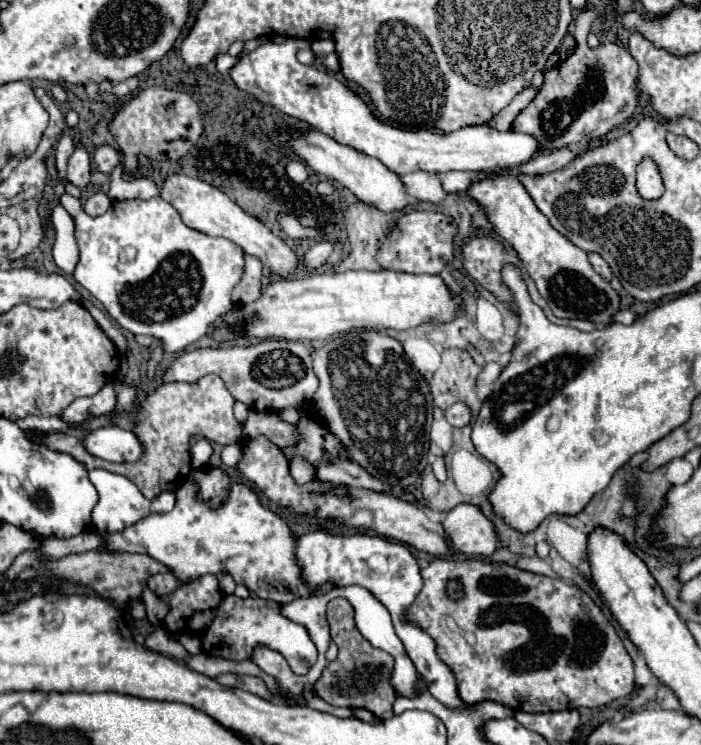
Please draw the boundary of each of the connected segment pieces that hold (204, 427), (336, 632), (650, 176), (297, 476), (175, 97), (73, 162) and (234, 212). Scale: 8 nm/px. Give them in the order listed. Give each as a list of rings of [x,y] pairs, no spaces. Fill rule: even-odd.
[[[208,374],[208,376],[200,378],[198,382],[162,384],[152,394],[148,394],[146,400],[138,406],[136,424],[134,424],[132,432],[142,442],[144,452],[136,462],[114,464],[114,462],[106,462],[102,458],[92,458],[88,452],[84,452],[78,438],[66,434],[66,432],[52,432],[52,434],[46,434],[44,438],[36,438],[36,442],[46,444],[50,450],[70,454],[80,464],[84,464],[86,470],[104,468],[108,472],[122,474],[128,480],[132,480],[146,498],[154,498],[166,490],[174,492],[186,482],[186,478],[190,474],[190,452],[188,452],[190,436],[204,436],[210,442],[218,442],[222,446],[240,442],[242,424],[234,418],[232,406],[234,406],[234,398],[232,398],[232,394],[228,394],[228,388],[224,386],[224,382],[220,382],[220,378],[216,378],[216,374]]]
[[[334,598],[328,602],[328,624],[332,640],[338,646],[338,658],[324,668],[322,678],[316,682],[316,696],[332,706],[368,708],[380,720],[392,718],[392,704],[396,700],[396,690],[390,686],[392,656],[384,650],[374,648],[354,624],[354,608],[344,598]]]
[[[648,160],[640,162],[636,186],[638,186],[638,192],[642,198],[658,198],[662,194],[664,188],[662,188],[658,170],[656,170],[656,166],[652,166],[652,162],[648,162]]]
[[[292,456],[290,460],[292,460],[292,462],[290,462],[290,472],[292,472],[292,476],[294,476],[294,480],[296,480],[298,484],[304,484],[304,482],[310,482],[310,480],[316,478],[314,466],[308,464],[304,458]]]
[[[160,86],[134,94],[120,106],[108,126],[122,150],[124,168],[132,174],[138,170],[138,154],[152,160],[180,160],[184,154],[188,154],[204,130],[198,104],[186,92],[166,90]]]
[[[76,146],[74,154],[68,160],[68,172],[66,180],[80,190],[84,190],[90,184],[90,156],[82,146]]]
[[[172,174],[162,184],[162,198],[174,206],[174,210],[180,214],[182,222],[188,228],[194,228],[208,236],[224,236],[232,242],[236,242],[246,254],[252,254],[262,260],[262,264],[272,268],[272,274],[290,278],[294,276],[296,268],[300,266],[300,260],[294,256],[294,252],[284,244],[282,238],[272,234],[260,220],[246,214],[236,202],[232,202],[222,190],[218,190],[212,184],[200,182],[198,178],[188,178],[182,174]]]

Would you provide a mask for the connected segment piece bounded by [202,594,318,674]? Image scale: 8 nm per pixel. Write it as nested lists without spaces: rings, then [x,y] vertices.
[[[224,596],[220,608],[218,608],[218,616],[212,622],[212,626],[206,630],[204,638],[202,638],[202,648],[206,654],[210,656],[218,656],[218,658],[228,658],[228,660],[248,660],[252,656],[252,650],[256,644],[264,644],[270,646],[272,650],[280,650],[280,654],[292,662],[292,672],[294,674],[306,674],[310,670],[310,666],[316,662],[316,646],[310,640],[308,632],[304,630],[304,626],[290,622],[288,618],[284,618],[280,614],[280,606],[276,602],[268,602],[268,600],[252,600],[252,598],[236,598],[236,596]]]

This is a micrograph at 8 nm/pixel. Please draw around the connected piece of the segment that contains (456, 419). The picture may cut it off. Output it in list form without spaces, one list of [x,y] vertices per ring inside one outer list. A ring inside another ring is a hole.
[[[456,402],[456,404],[452,404],[450,408],[444,410],[444,418],[454,428],[462,428],[462,426],[466,426],[470,422],[470,408],[464,406],[464,404],[460,404],[460,402]]]

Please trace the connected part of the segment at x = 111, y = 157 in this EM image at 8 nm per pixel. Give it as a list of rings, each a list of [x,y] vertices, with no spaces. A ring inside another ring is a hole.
[[[100,146],[96,150],[96,154],[94,154],[94,162],[96,162],[96,168],[100,172],[110,174],[122,162],[122,158],[120,158],[120,154],[112,146]]]

